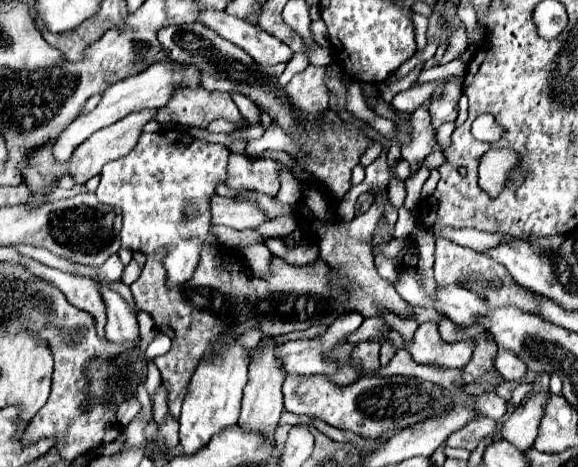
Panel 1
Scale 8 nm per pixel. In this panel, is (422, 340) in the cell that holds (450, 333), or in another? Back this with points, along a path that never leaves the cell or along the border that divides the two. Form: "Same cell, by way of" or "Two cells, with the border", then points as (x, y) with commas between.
Two cells, with the border (438, 325), (439, 334), (443, 341), (446, 343), (457, 343), (457, 341), (461, 341), (461, 339), (467, 339), (467, 337), (471, 337), (474, 339)

